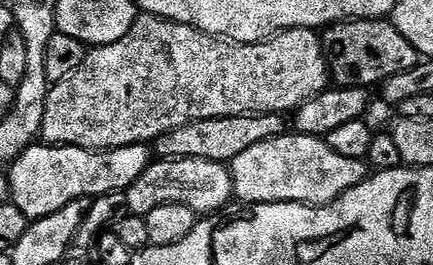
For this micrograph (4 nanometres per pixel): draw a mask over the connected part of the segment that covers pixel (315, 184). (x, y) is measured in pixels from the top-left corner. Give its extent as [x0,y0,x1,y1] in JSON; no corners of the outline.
[231,133,367,207]

